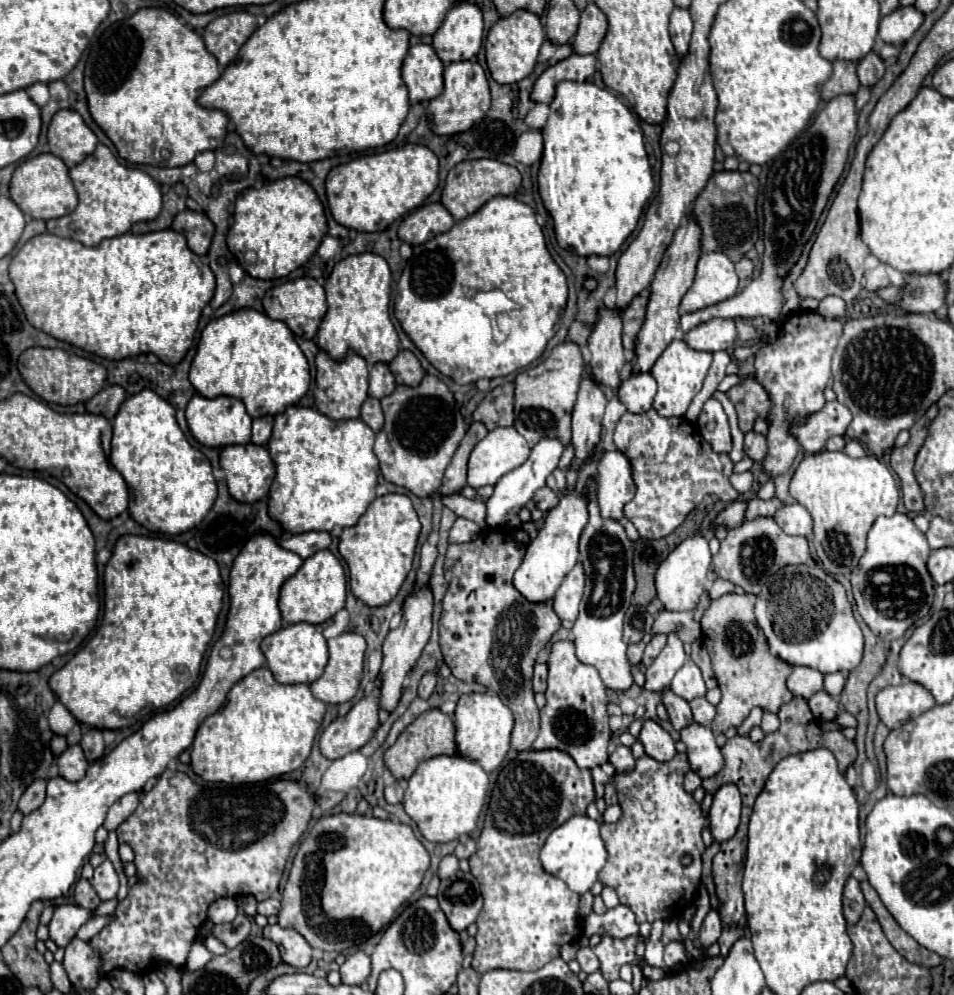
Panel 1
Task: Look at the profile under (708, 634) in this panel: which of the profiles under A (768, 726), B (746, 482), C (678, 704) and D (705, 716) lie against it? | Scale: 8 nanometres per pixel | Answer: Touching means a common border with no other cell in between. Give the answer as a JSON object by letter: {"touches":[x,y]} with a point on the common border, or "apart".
{"A":{"touches":[771,711]},"B":"apart","C":"apart","D":{"touches":[715,715]}}

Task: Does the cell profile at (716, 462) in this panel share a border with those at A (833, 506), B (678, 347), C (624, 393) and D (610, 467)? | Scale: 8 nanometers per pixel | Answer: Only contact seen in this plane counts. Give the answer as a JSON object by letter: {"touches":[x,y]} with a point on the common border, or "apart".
{"A":"apart","B":{"touches":[666,416]},"C":{"touches":[640,412]},"D":{"touches":[631,478]}}

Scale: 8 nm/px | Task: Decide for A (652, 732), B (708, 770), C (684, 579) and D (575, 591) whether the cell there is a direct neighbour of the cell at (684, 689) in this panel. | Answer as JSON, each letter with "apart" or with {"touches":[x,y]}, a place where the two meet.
{"A":"apart","B":"apart","C":"apart","D":"apart"}

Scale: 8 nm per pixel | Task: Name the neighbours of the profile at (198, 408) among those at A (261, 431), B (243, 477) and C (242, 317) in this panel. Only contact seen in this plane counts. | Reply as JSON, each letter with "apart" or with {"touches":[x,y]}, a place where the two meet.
{"A":{"touches":[250,430]},"B":{"touches":[235,444]},"C":{"touches":[228,396]}}

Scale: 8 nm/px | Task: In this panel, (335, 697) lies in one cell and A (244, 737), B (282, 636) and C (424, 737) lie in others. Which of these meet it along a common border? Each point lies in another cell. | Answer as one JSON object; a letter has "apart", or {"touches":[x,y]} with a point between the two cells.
{"A":{"touches":[315,696]},"B":{"touches":[325,665]},"C":"apart"}

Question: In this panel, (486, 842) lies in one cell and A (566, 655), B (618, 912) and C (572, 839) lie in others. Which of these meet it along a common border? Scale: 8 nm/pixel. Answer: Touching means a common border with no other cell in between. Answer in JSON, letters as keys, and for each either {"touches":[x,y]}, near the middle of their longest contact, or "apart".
{"A":{"touches":[564,753]},"B":{"touches":[583,927]},"C":{"touches":[541,861]}}

